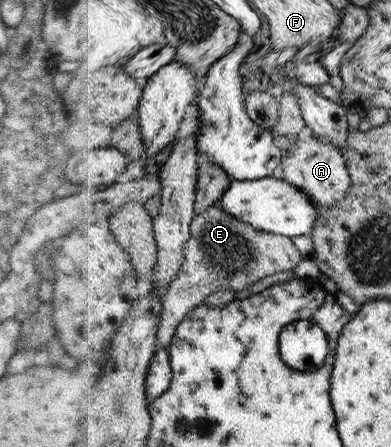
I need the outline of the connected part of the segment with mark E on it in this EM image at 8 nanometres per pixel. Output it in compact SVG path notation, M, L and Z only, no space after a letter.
M211 204L207 212L197 213L192 223L193 235L187 242L183 271L164 297L165 312L159 329L159 346L167 349L174 344L179 327L201 304L223 289L249 290L261 279L294 270L306 255L292 237L261 231L254 225L227 212L223 205Z

